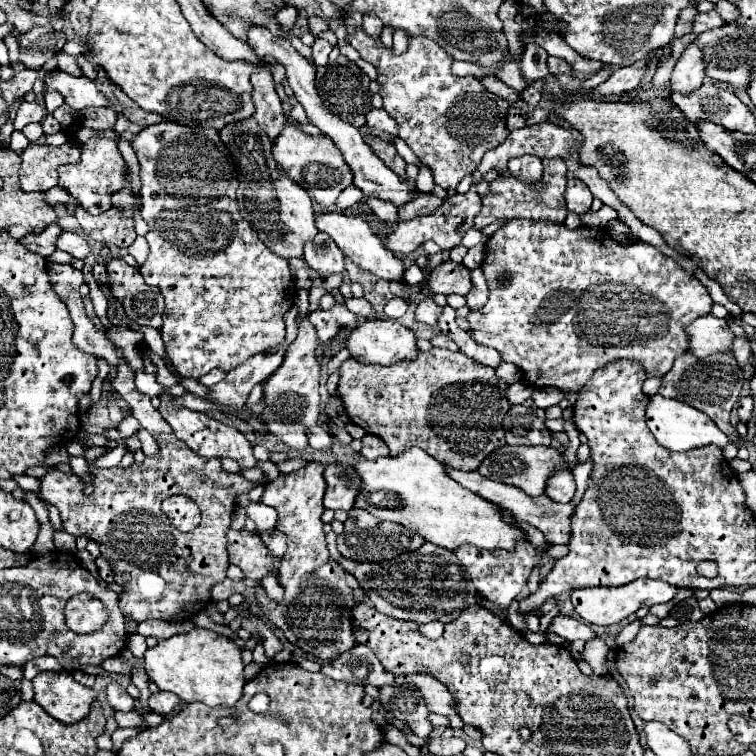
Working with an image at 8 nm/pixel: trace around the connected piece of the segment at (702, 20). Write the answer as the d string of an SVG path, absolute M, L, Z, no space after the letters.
M710 10L710 12L698 12L692 20L692 32L694 34L702 34L702 30L712 30L712 28L718 28L722 26L724 20L718 16L716 10Z

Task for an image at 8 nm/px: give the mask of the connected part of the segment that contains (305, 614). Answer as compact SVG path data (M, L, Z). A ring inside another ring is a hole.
M308 462L304 468L266 484L260 502L278 510L280 520L276 528L288 536L288 550L282 556L278 574L280 586L286 590L286 594L282 604L276 604L268 600L262 586L258 586L256 600L262 606L262 612L286 634L292 644L304 652L314 654L316 658L334 660L338 654L350 650L356 644L356 638L352 636L350 608L362 602L364 590L352 574L332 560L324 542L324 524L320 520L324 512L322 498L326 492L326 482L322 478L324 468L326 466L320 462Z

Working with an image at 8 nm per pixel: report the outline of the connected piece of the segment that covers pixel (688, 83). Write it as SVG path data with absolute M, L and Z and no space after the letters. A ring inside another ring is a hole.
M690 44L674 66L670 78L670 90L680 94L692 94L694 90L698 90L698 86L702 86L702 80L704 80L702 52Z

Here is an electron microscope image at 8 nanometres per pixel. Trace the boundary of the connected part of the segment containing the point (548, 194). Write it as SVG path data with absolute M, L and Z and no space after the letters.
M552 158L552 160L542 160L544 164L544 178L542 182L546 188L542 192L536 192L530 188L530 184L520 182L516 178L498 178L490 184L490 194L482 200L482 212L474 220L474 228L484 228L486 224L498 220L498 218L528 218L528 220L552 220L552 222L564 222L568 210L564 202L564 188L566 188L566 164L564 160Z

